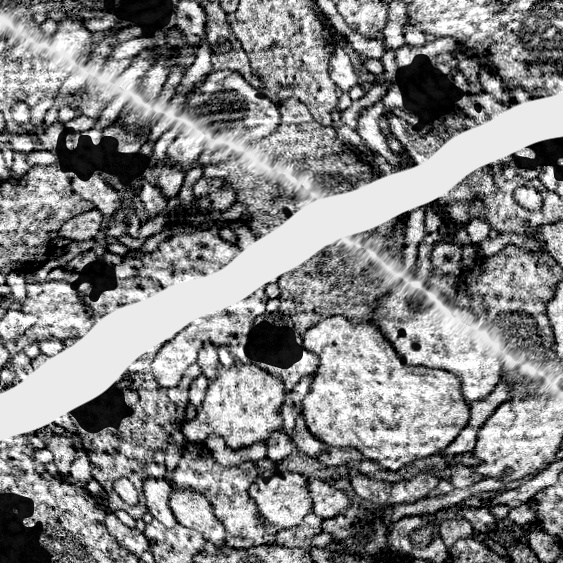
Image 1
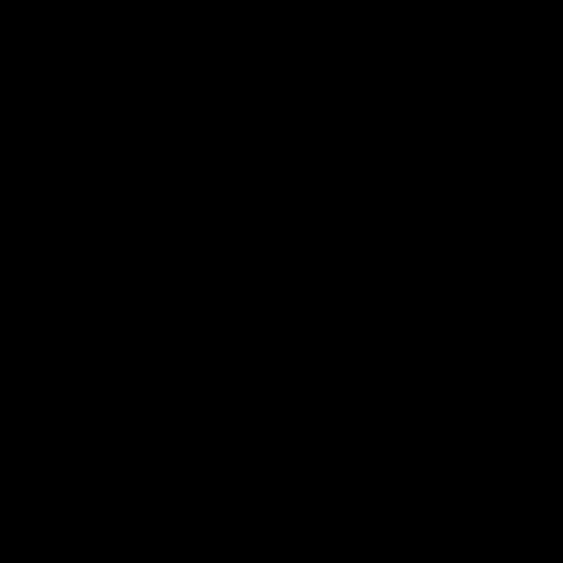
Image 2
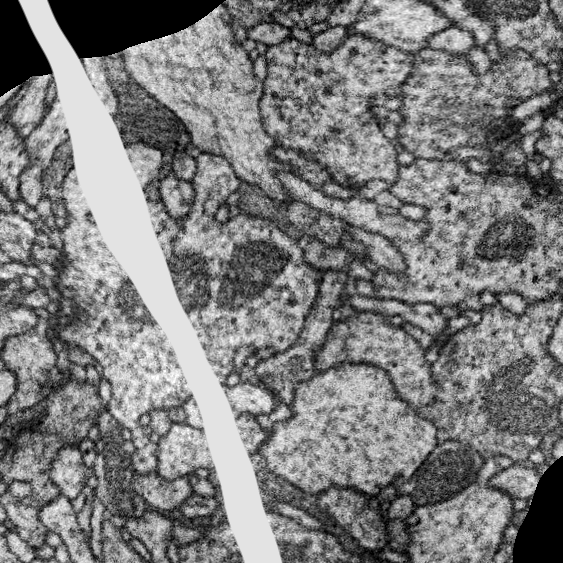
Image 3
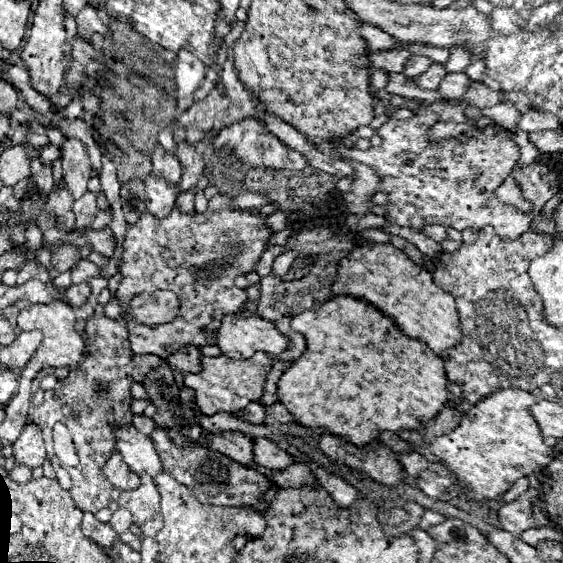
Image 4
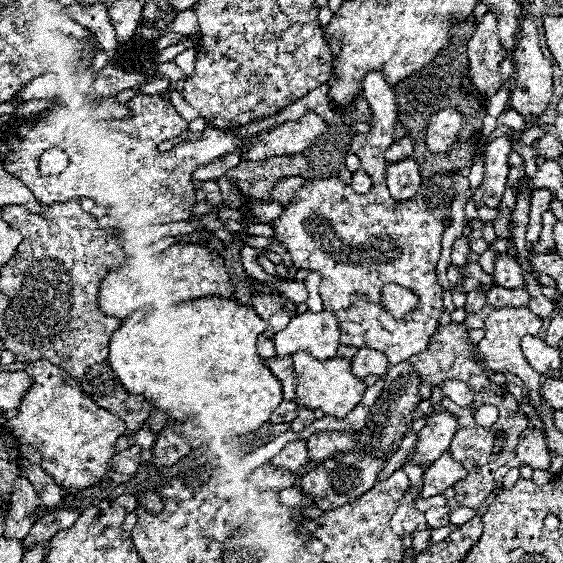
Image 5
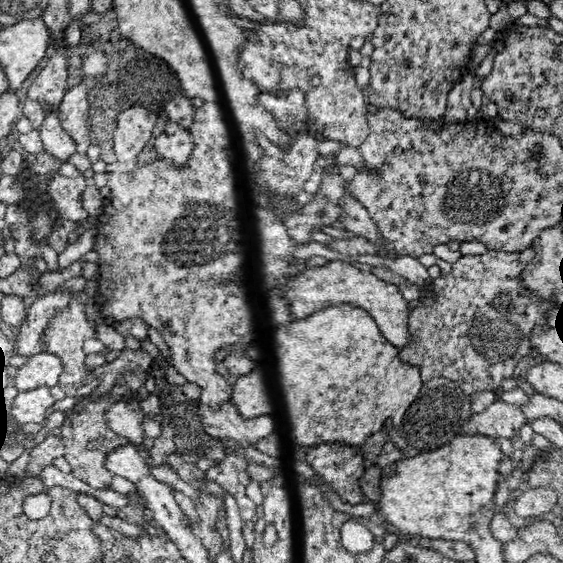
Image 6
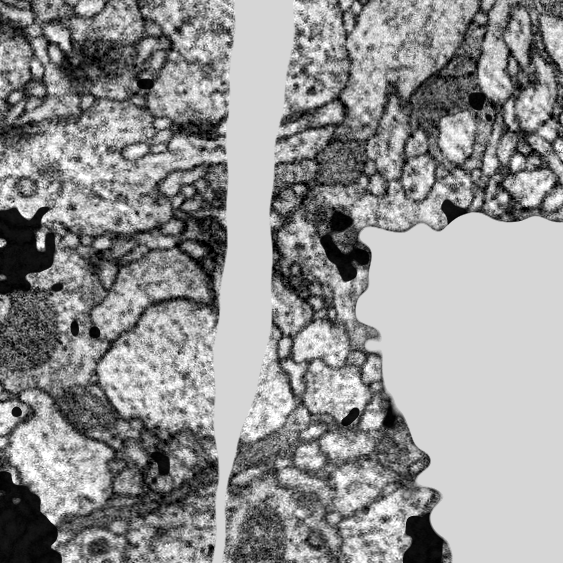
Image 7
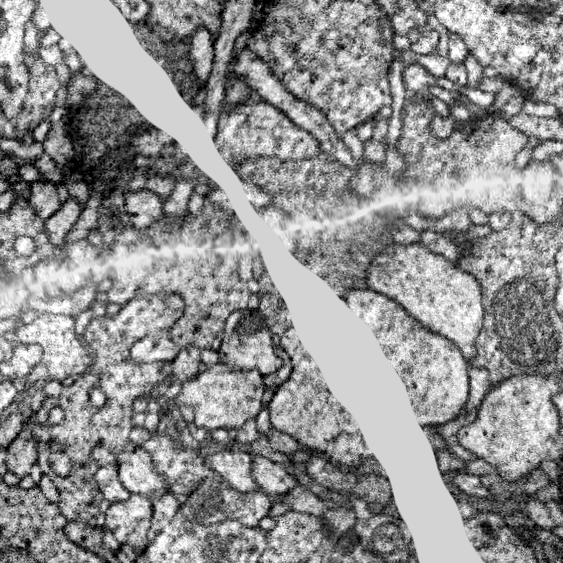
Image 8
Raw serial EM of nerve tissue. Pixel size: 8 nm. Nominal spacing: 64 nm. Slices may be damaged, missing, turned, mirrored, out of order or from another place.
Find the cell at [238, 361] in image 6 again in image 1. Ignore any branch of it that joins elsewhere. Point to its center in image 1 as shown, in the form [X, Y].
[208, 357]

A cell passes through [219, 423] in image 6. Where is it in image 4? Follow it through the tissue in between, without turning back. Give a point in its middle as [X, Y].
[238, 447]

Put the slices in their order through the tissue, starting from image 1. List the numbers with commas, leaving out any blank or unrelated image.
1, 8, 4, 5, 7, 3, 6

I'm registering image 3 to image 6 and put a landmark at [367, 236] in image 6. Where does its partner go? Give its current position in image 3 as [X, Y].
[398, 282]

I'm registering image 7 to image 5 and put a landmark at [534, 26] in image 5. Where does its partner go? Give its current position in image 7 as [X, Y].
[534, 27]

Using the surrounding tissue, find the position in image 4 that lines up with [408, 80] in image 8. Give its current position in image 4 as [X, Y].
[390, 100]

